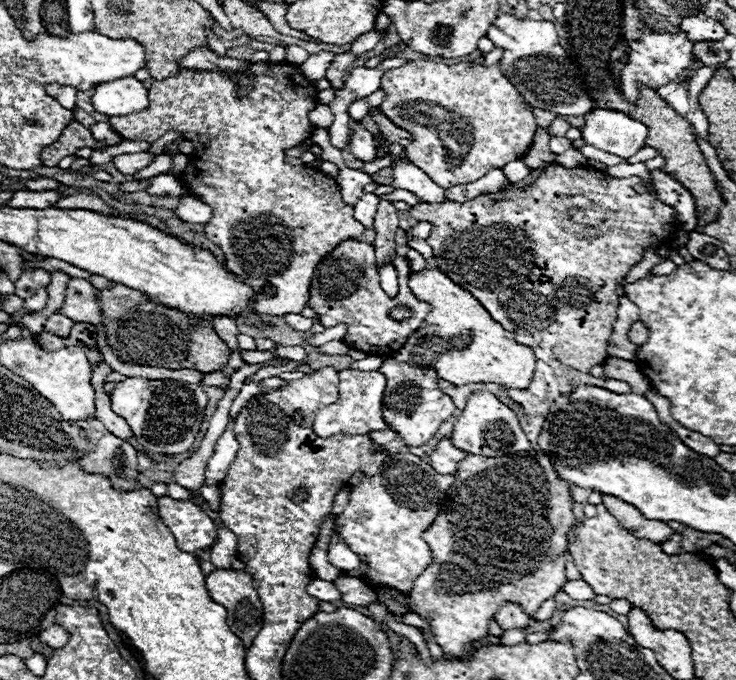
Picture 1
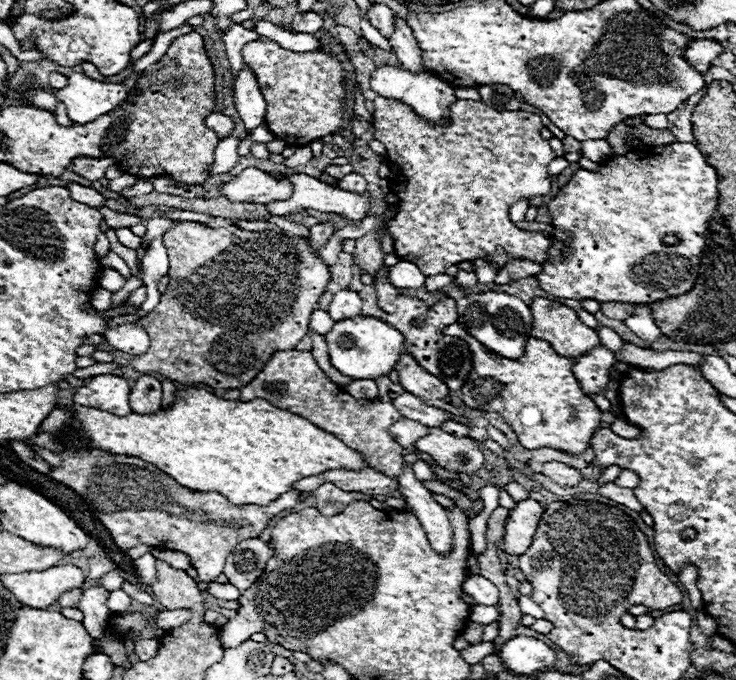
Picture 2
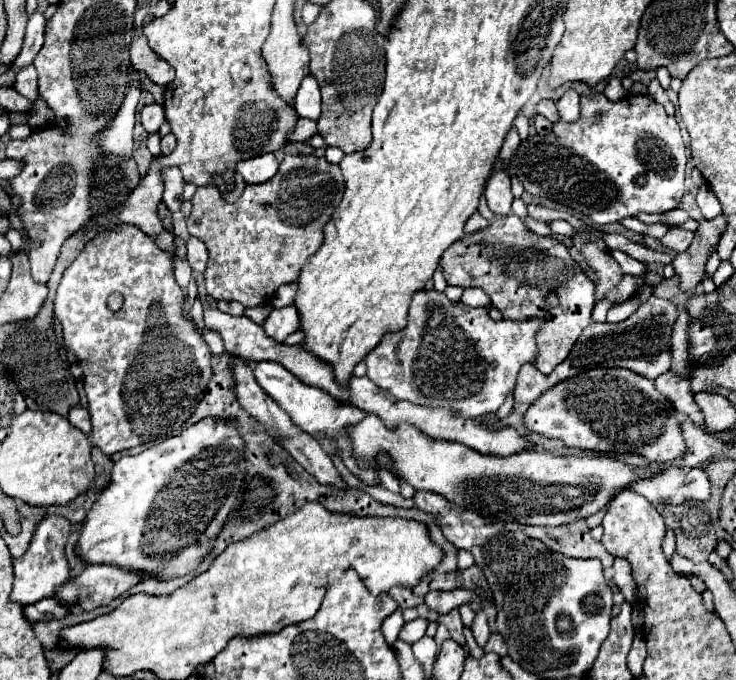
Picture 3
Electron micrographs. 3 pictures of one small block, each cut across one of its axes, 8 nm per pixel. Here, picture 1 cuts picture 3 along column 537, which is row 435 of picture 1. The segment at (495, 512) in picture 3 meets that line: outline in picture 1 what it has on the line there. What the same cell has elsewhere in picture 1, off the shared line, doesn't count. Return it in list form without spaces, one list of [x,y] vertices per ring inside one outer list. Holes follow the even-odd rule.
[[[480,390],[470,394],[466,408],[462,410],[460,418],[454,424],[450,440],[456,448],[464,450],[466,454],[482,454],[482,456],[496,456],[496,454],[514,454],[514,452],[528,452],[530,442],[522,432],[516,414],[504,406],[494,394]]]

